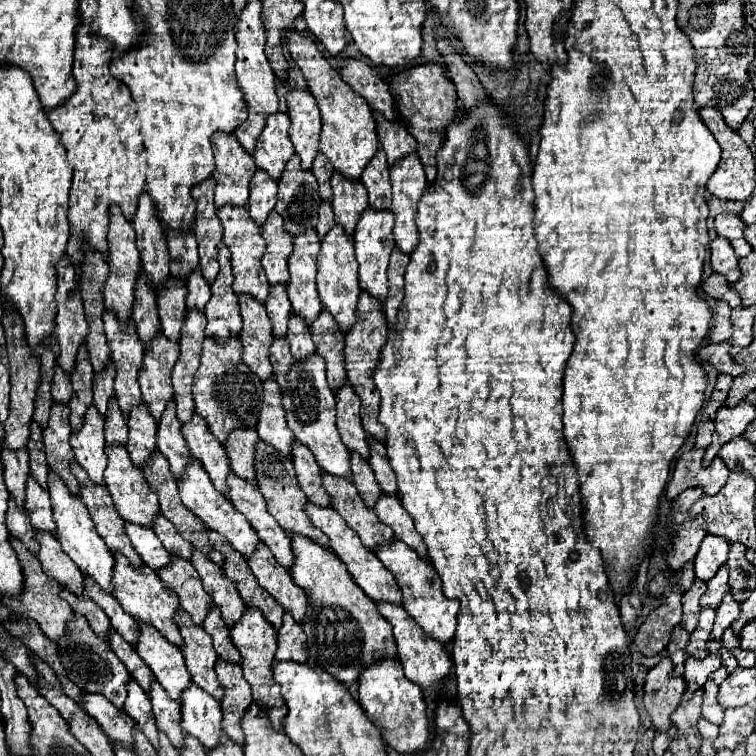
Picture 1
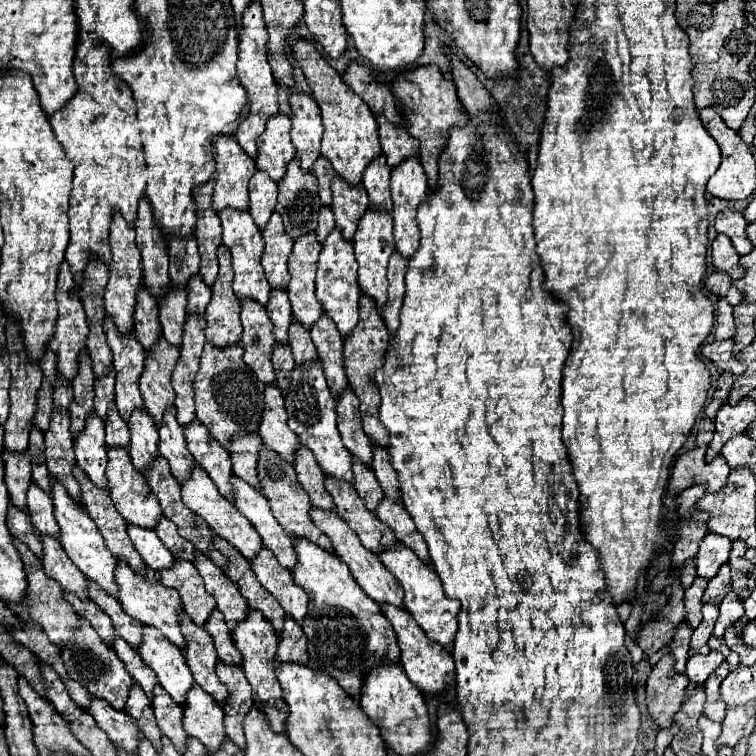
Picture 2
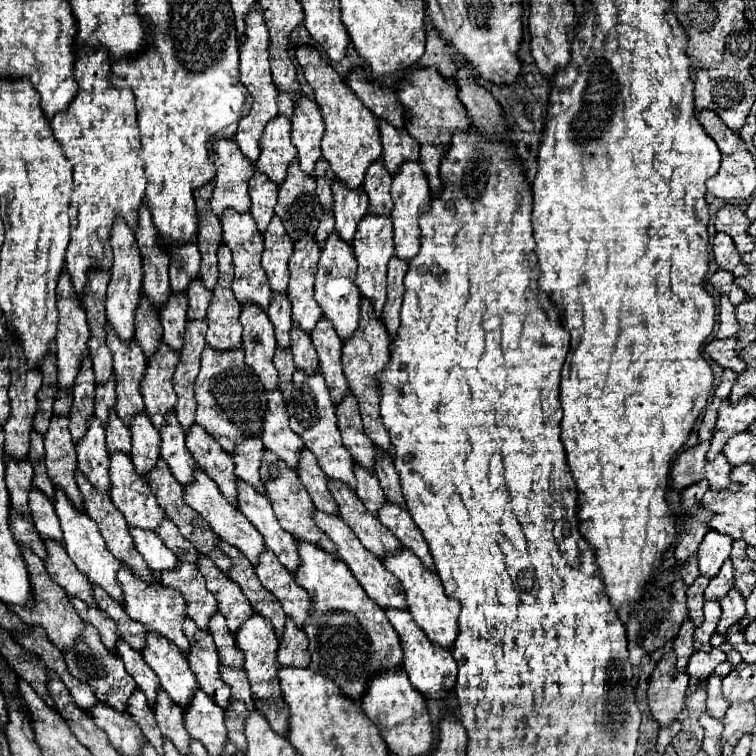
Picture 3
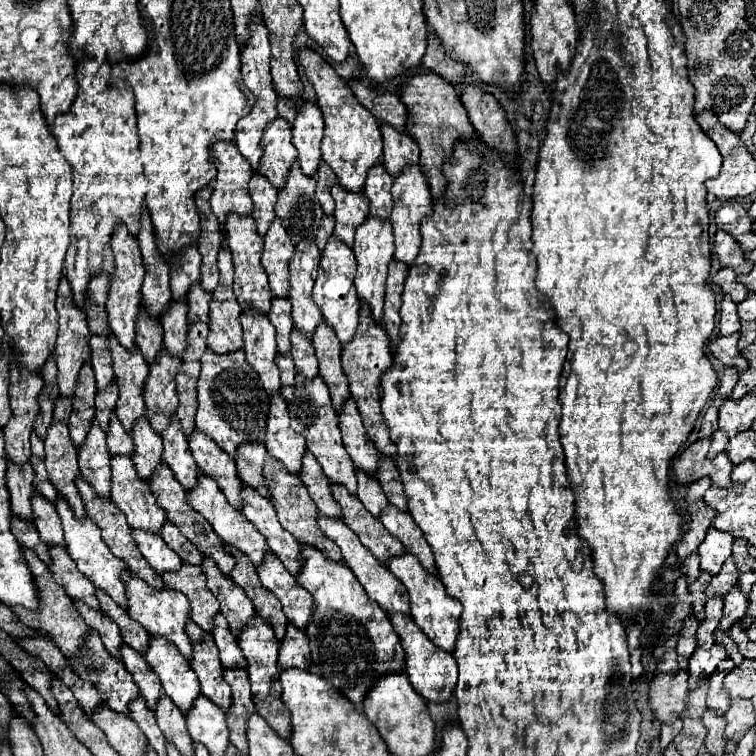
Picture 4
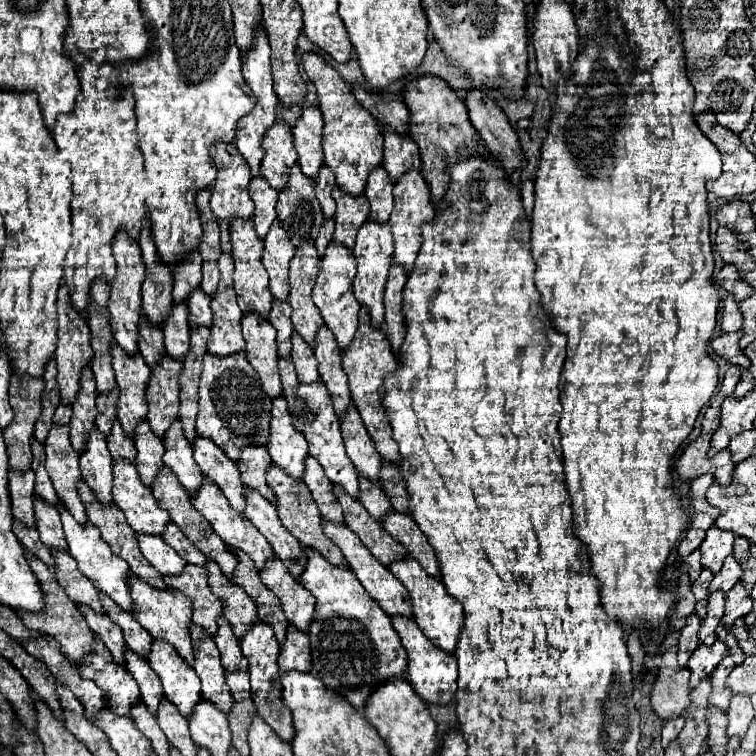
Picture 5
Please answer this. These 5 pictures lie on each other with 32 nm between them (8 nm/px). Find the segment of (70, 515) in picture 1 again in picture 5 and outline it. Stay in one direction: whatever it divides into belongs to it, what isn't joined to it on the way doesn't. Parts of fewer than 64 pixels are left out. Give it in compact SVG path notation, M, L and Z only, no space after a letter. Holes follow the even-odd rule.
M60 506L60 516L62 516L62 526L64 526L66 542L68 542L68 552L70 552L70 556L76 558L78 570L80 570L88 580L92 580L92 584L94 584L100 592L108 594L122 610L132 612L132 610L134 610L132 596L130 596L130 576L132 576L132 572L130 572L128 562L122 560L120 556L116 556L116 554L112 552L112 548L102 540L100 530L98 530L94 524L90 524L90 522L78 524L78 522L68 514L68 510L64 510L62 506Z

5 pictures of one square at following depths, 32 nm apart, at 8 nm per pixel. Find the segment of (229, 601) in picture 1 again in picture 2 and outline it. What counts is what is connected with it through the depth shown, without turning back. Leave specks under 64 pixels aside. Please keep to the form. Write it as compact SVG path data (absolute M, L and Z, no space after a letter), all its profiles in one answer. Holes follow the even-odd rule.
M196 552L194 566L198 568L200 576L204 578L206 592L210 592L216 598L218 610L224 614L228 628L234 630L248 616L248 604L246 604L246 598L240 594L238 584L228 580L224 570L220 570L202 552Z

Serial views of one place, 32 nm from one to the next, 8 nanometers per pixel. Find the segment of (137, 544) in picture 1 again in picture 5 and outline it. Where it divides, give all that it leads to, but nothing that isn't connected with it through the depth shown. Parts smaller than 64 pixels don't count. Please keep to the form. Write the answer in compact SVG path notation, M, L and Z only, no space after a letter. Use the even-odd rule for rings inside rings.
M138 534L140 550L146 556L146 560L162 574L182 574L186 568L186 560L182 560L174 548L170 548L160 536L150 536L150 534Z

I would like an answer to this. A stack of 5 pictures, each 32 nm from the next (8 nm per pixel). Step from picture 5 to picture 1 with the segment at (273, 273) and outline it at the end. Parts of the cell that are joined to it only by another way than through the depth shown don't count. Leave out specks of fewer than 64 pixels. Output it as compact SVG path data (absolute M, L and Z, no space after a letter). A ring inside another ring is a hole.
M278 212L270 214L266 226L262 226L262 238L266 240L266 252L262 256L262 268L272 286L288 284L288 256L292 254L292 236L286 234Z

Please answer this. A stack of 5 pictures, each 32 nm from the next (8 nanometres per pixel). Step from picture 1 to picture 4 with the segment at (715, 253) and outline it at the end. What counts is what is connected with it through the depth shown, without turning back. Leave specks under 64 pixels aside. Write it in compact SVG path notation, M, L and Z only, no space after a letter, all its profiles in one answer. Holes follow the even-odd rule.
M724 230L716 232L714 252L718 254L722 266L736 270L736 274L746 274L752 270L752 262L746 260L746 254L740 248L740 244L736 242L736 238L732 238L732 234L726 234Z

